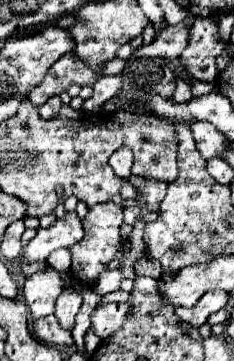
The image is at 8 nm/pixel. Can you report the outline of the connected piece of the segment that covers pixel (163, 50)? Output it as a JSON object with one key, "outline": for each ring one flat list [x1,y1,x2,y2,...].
{"outline":[[177,24,177,26,165,26,151,44,141,46,139,50,133,52,133,58,163,58,167,62,177,60,185,48,185,42,189,38,189,30,185,28,185,24]]}

